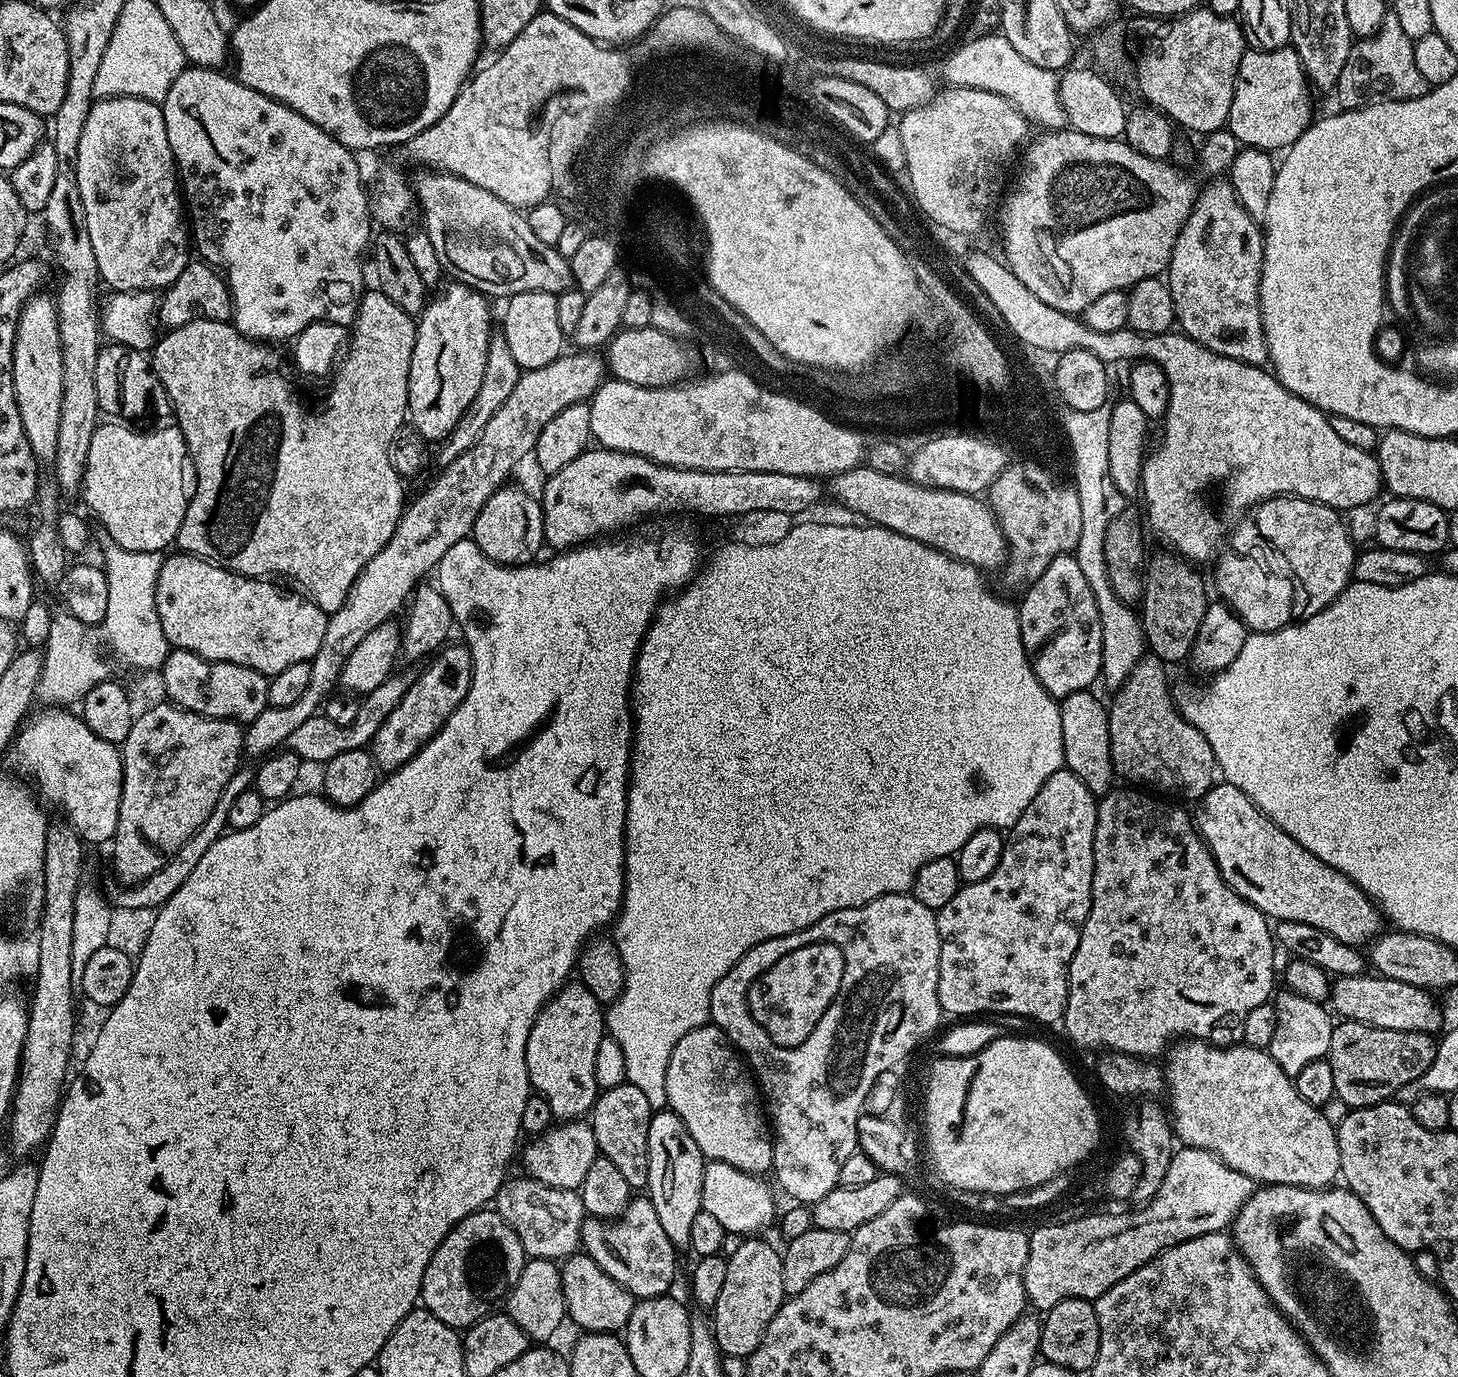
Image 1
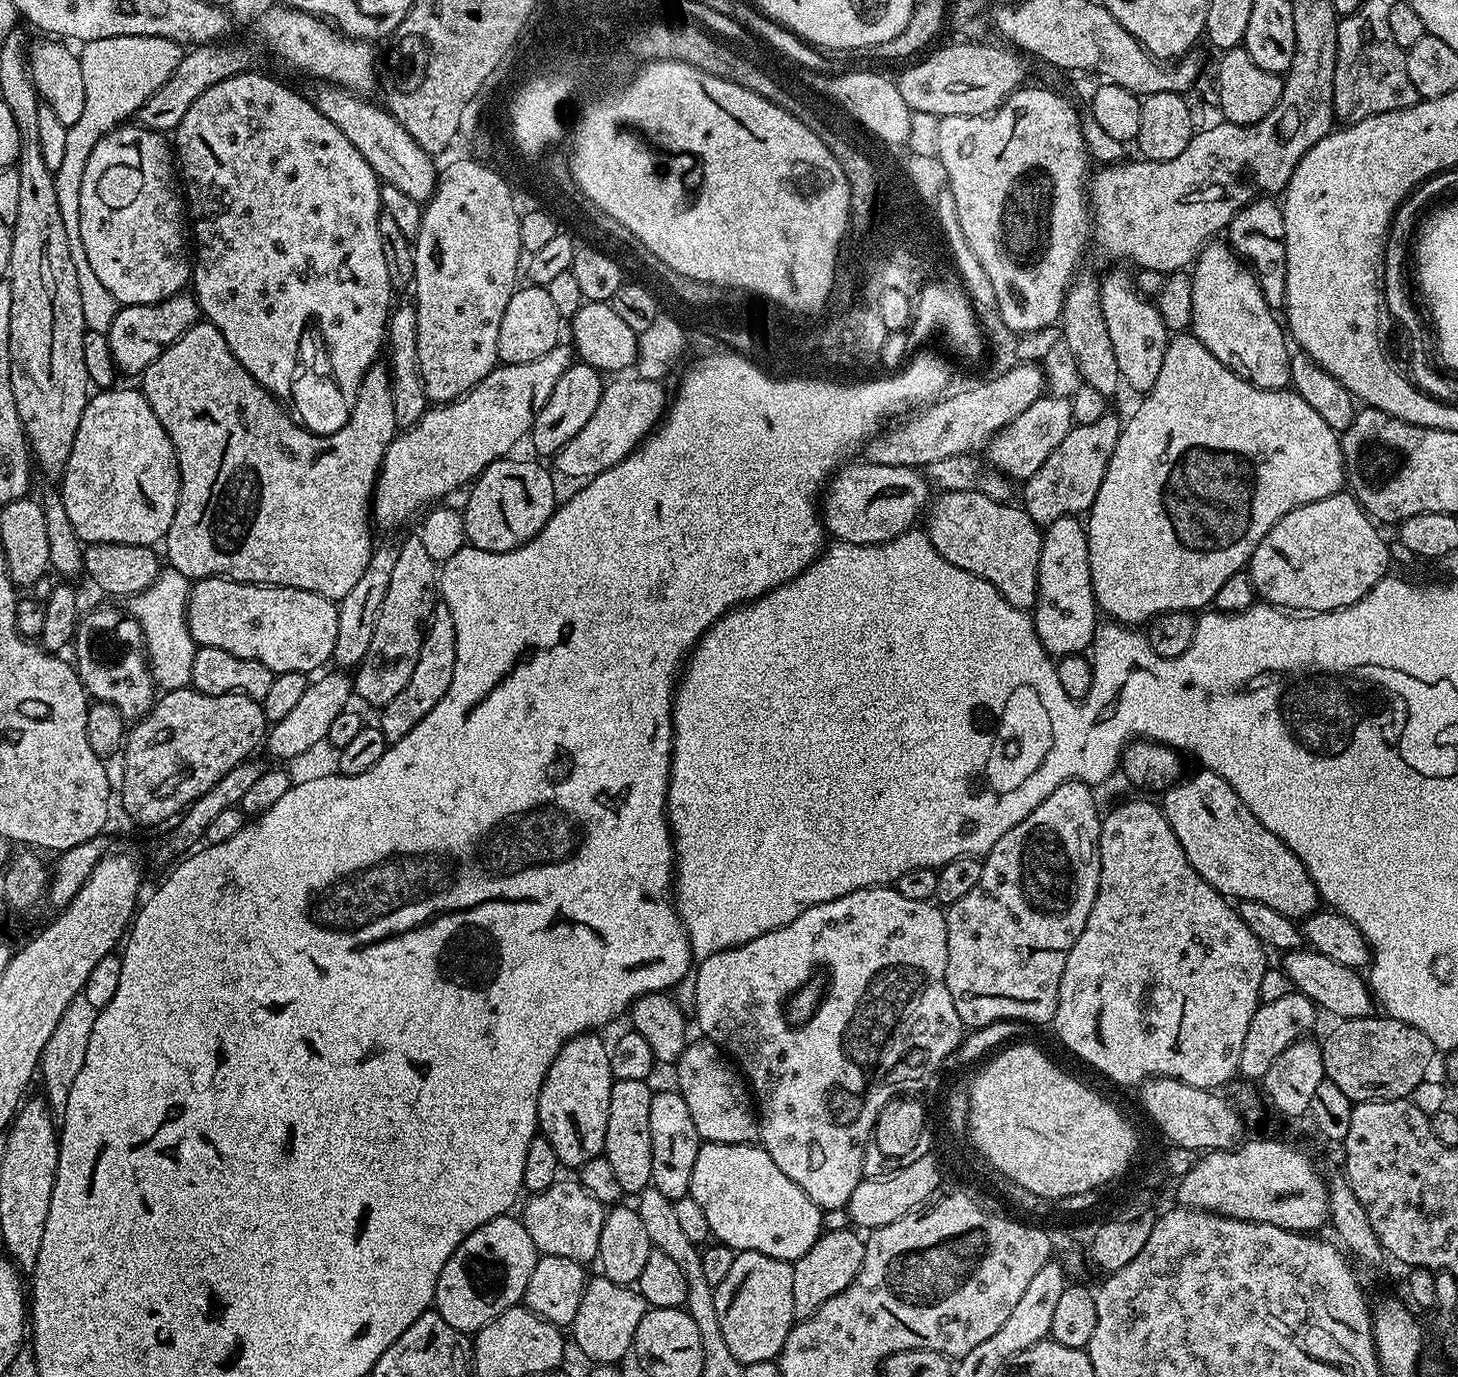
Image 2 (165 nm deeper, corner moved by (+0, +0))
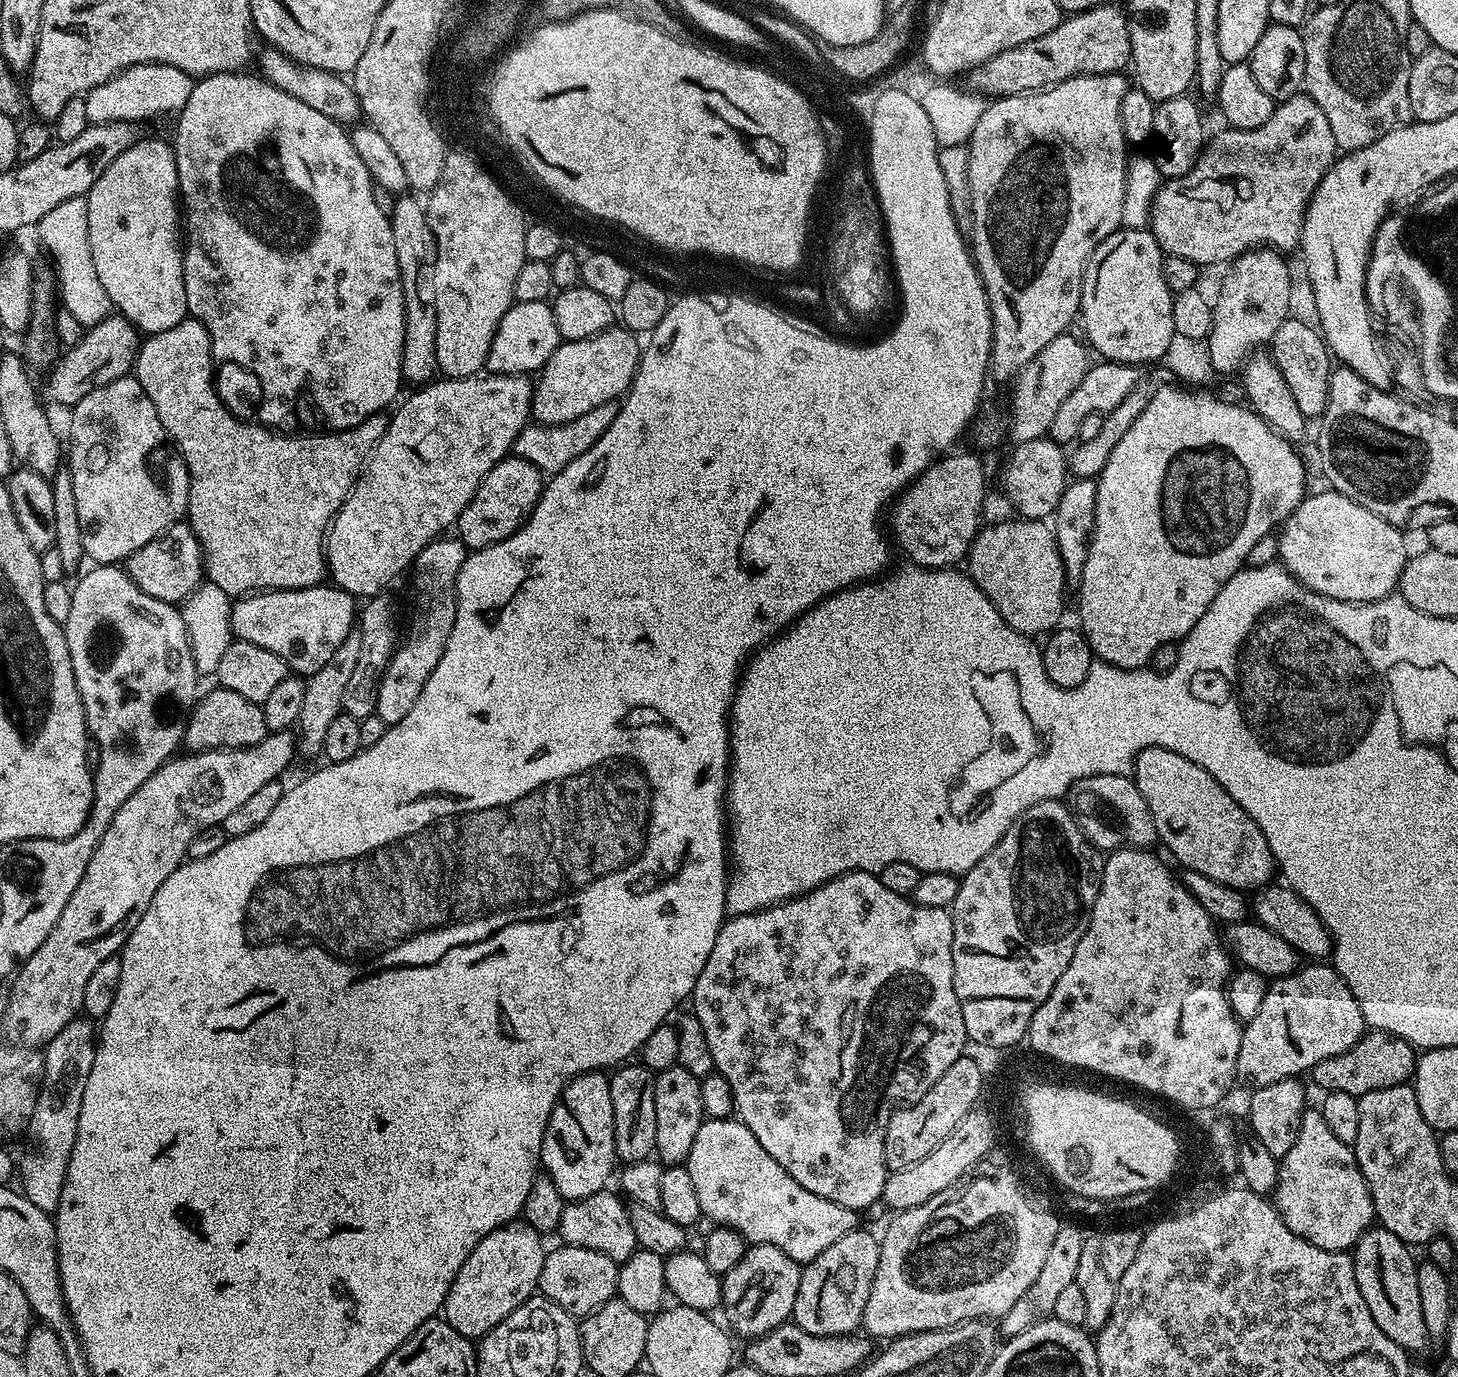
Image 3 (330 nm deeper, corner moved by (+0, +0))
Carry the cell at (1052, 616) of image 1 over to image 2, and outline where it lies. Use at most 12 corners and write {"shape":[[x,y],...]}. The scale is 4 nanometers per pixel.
{"shape":[[1079,515],[1042,532],[1032,624],[1049,657],[1091,649]]}

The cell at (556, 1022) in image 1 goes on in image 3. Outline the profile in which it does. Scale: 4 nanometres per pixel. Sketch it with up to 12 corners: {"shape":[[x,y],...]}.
{"shape":[[603,1071],[575,1076],[540,1162],[565,1201],[609,1187],[618,1161]]}

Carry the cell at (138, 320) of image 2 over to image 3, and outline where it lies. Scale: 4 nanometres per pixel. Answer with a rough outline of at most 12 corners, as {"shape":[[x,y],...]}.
{"shape":[[109,315],[51,365],[43,399],[75,406],[133,371],[141,333]]}

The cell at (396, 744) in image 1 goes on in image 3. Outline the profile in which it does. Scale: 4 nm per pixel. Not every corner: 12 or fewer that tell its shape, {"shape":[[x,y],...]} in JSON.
{"shape":[[469,549],[416,556],[412,621],[380,677],[375,716],[410,714],[450,642]]}

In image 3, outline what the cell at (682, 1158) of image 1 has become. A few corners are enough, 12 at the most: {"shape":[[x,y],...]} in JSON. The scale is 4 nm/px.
{"shape":[[682,1067],[656,1076],[655,1155],[687,1161],[705,1122],[701,1077]]}

